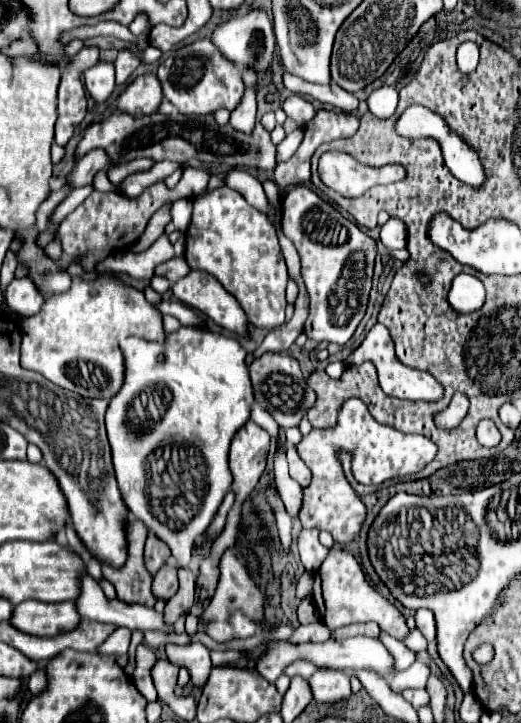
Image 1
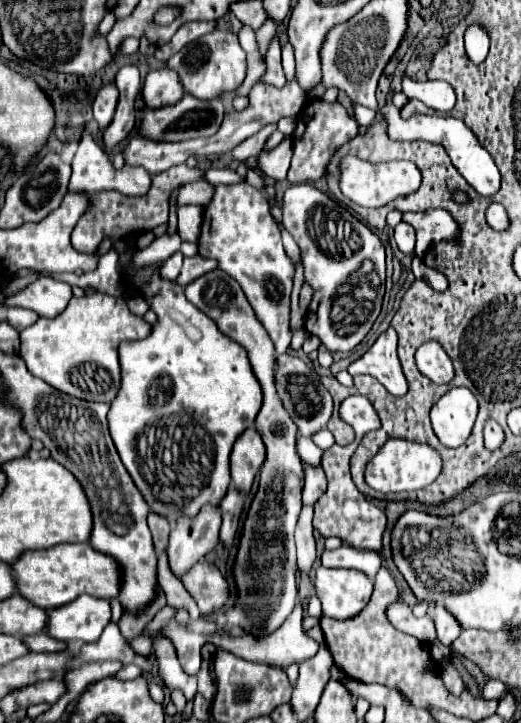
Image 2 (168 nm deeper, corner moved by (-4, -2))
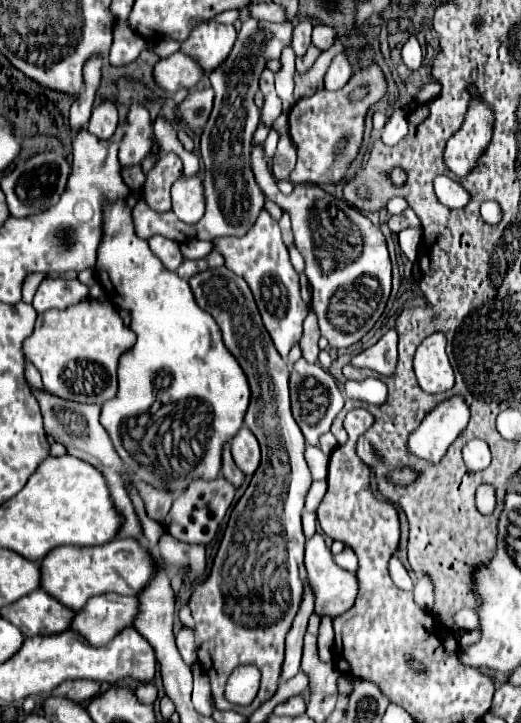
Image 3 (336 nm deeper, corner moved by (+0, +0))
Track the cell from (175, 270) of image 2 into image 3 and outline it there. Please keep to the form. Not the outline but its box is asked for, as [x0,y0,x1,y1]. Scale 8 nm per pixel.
[148,236,184,272]

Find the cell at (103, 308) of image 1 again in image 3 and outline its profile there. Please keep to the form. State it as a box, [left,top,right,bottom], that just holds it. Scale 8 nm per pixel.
[22,300,136,404]

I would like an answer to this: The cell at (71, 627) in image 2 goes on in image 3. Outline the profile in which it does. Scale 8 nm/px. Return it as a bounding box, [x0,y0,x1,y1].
[70,594,138,646]

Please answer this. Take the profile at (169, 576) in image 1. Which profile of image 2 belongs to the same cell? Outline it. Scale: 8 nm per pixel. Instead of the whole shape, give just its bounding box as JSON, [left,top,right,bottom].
[168,504,220,578]

